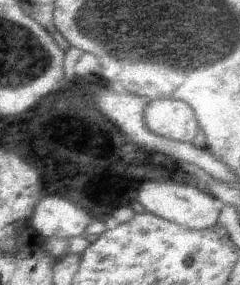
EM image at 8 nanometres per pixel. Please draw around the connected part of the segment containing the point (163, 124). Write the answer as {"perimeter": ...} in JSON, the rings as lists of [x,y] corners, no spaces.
{"perimeter":[[[148,101],[148,106],[144,109],[144,120],[153,133],[173,141],[191,144],[200,130],[191,109],[184,101]]]}

